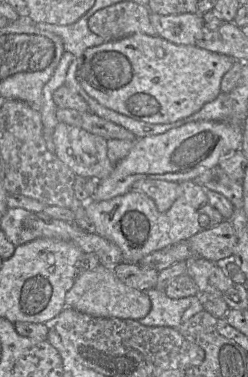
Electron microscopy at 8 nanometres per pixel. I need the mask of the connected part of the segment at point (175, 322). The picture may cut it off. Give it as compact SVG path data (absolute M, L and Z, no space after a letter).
M150 289L146 292L150 301L150 312L139 323L151 327L171 327L178 329L182 323L184 311L199 300L198 296L180 299L169 298L164 291Z

